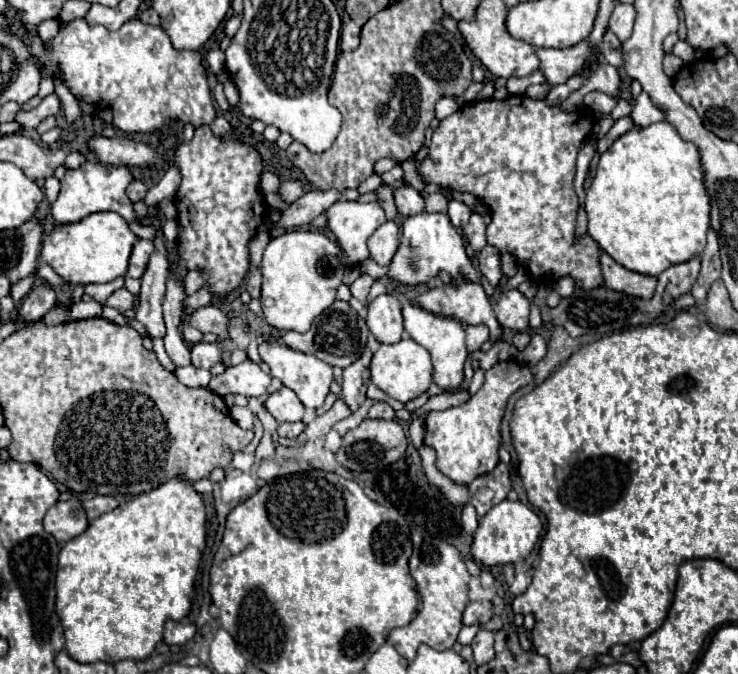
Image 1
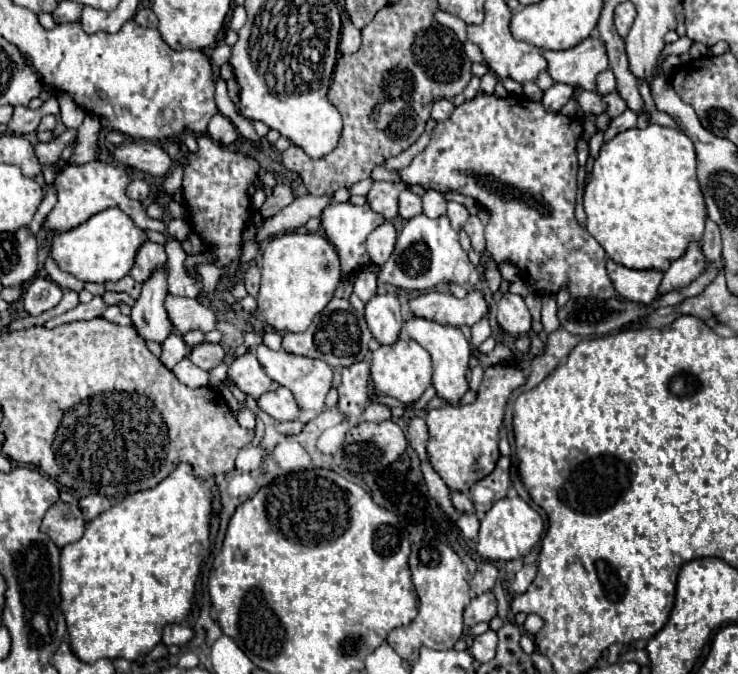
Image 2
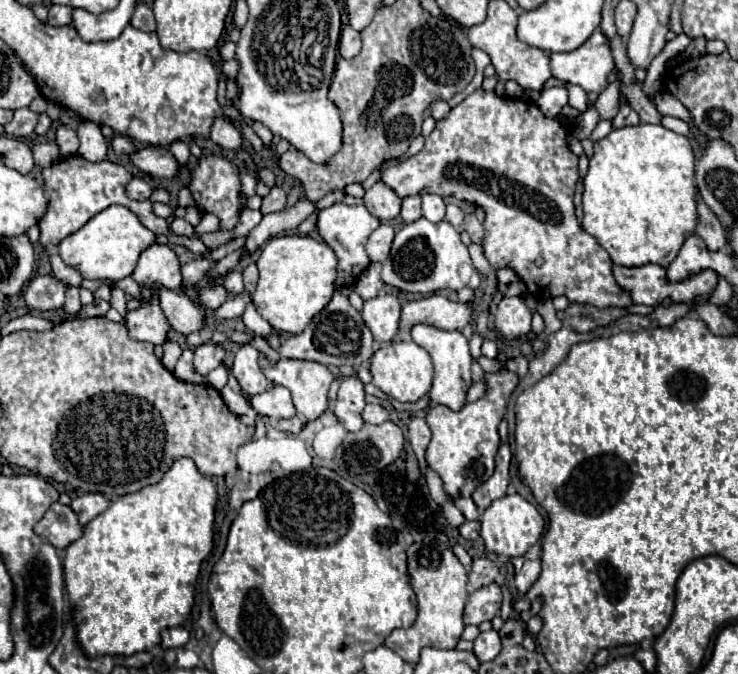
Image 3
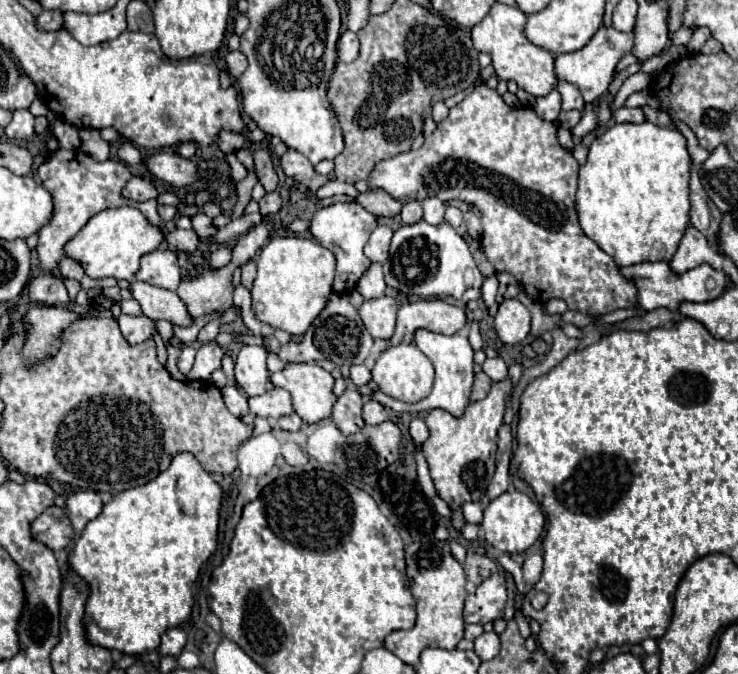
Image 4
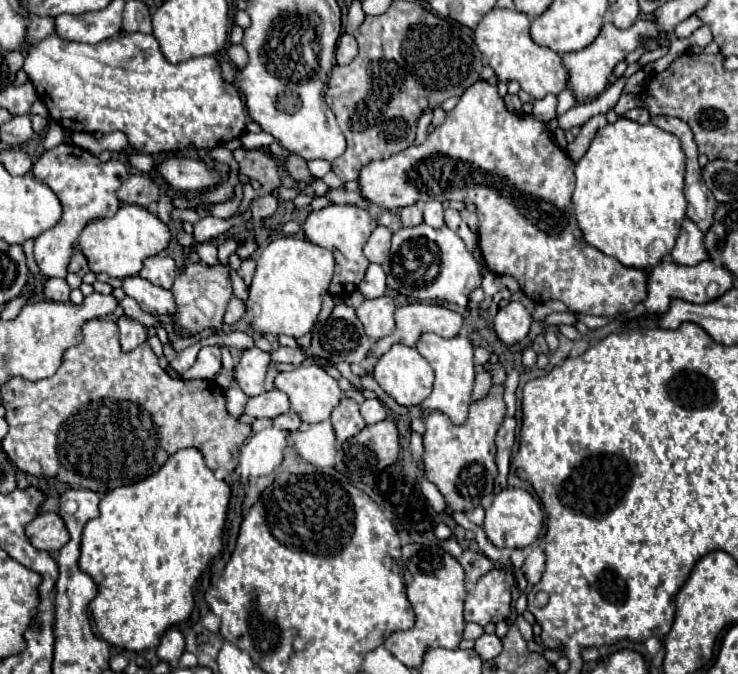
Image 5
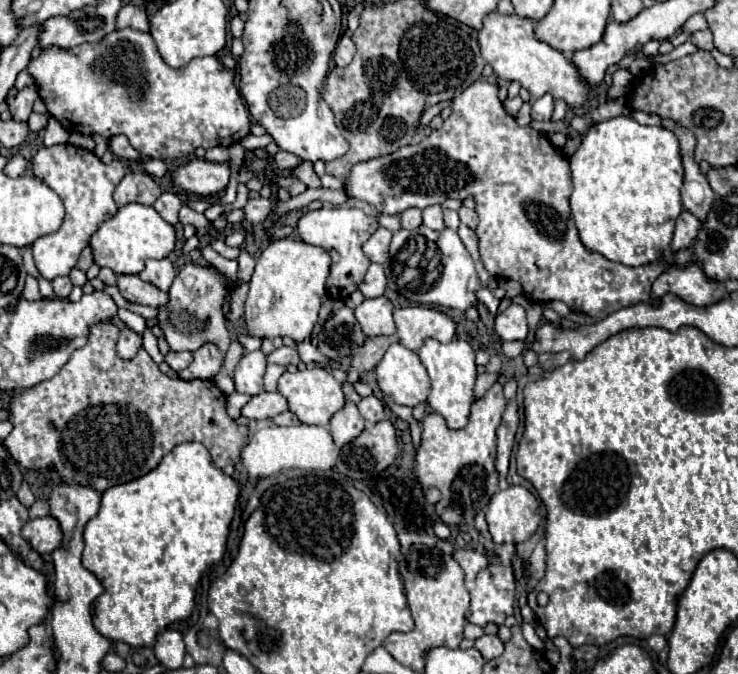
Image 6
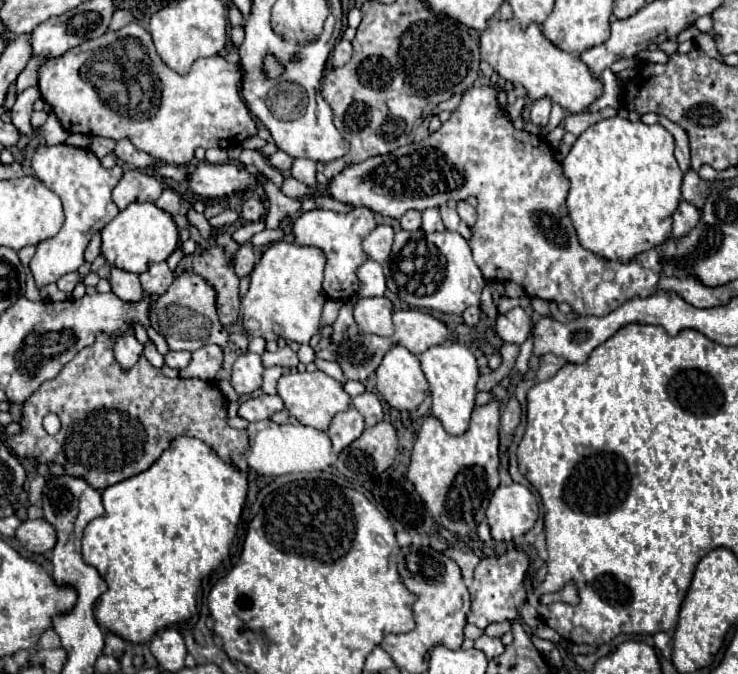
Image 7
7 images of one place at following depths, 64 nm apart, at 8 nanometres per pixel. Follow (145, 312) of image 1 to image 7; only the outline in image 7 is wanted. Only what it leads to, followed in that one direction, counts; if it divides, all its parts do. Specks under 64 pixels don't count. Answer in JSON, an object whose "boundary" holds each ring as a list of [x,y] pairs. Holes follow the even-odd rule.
{"boundary":[[[132,332],[122,334],[114,344],[114,356],[124,370],[130,370],[138,362],[138,358],[142,356],[142,350],[144,350],[144,346],[136,340],[136,336]]]}

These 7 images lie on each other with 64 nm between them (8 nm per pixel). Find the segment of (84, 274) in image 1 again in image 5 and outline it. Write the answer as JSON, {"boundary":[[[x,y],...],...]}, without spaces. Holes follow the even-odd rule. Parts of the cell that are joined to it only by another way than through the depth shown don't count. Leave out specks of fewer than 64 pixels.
{"boundary":[[[122,204],[112,218],[90,222],[78,238],[78,250],[88,258],[92,272],[106,272],[116,278],[136,276],[142,270],[142,262],[168,248],[172,240],[170,228],[148,208]]]}

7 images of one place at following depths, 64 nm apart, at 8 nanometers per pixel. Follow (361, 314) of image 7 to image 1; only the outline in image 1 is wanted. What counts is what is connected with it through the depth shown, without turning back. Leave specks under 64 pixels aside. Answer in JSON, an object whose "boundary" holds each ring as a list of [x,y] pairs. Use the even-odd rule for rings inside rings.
{"boundary":[[[382,294],[368,304],[368,330],[380,344],[394,344],[402,338],[402,308],[396,296]]]}

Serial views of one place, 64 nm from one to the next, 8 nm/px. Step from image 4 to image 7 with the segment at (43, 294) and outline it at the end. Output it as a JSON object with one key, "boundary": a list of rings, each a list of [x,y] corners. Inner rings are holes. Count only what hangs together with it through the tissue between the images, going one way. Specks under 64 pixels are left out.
{"boundary":[[[70,272],[70,274],[62,276],[62,278],[60,278],[56,284],[58,284],[58,288],[60,288],[62,292],[70,294],[78,282],[80,282],[80,274],[78,274],[78,272]]]}

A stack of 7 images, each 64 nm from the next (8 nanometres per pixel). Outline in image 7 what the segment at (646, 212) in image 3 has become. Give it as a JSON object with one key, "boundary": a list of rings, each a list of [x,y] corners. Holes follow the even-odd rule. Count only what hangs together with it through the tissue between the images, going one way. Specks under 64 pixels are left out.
{"boundary":[[[614,116],[614,118],[604,118],[600,122],[596,122],[594,126],[590,126],[586,132],[582,132],[576,140],[576,144],[572,146],[572,150],[568,152],[568,156],[564,158],[562,162],[562,170],[564,170],[564,176],[570,180],[570,192],[568,192],[568,198],[566,198],[566,208],[568,208],[568,214],[570,214],[570,220],[578,232],[578,240],[584,248],[604,256],[604,258],[610,258],[610,260],[618,260],[618,262],[628,262],[632,260],[638,252],[644,252],[648,248],[654,248],[656,244],[664,242],[670,232],[672,232],[672,214],[674,210],[678,208],[678,202],[680,202],[680,186],[682,186],[682,172],[678,168],[678,162],[674,158],[674,138],[672,134],[662,128],[660,124],[642,124],[642,122],[630,122],[630,120],[624,120],[620,116]]]}

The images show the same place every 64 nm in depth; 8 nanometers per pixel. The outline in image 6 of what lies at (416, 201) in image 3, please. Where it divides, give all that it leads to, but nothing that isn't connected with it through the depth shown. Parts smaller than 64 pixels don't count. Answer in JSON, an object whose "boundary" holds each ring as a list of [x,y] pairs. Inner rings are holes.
{"boundary":[[[408,208],[408,210],[402,212],[402,228],[412,230],[412,228],[416,228],[416,226],[420,226],[420,224],[422,224],[422,210],[418,210],[418,208]]]}

